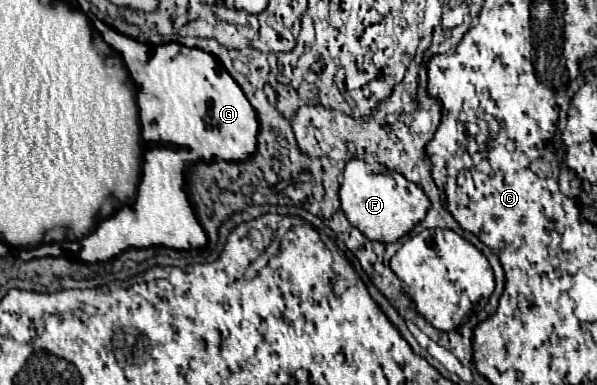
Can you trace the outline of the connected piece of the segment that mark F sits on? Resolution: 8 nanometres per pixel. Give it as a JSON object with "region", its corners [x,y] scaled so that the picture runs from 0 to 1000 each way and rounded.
{"region":[[[588,413],[578,429],[568,517],[585,579],[598,590],[615,621],[635,631],[662,631],[672,621],[712,564],[722,532],[705,486],[682,470],[668,449],[655,449],[638,429],[618,429],[608,413]]]}

